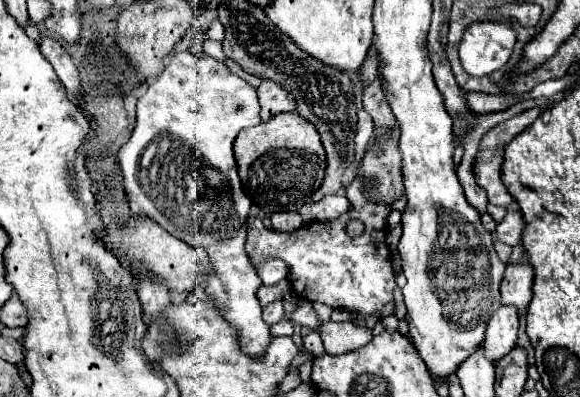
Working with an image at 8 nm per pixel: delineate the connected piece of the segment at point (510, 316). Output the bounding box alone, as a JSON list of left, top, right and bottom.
[483,305,519,361]

